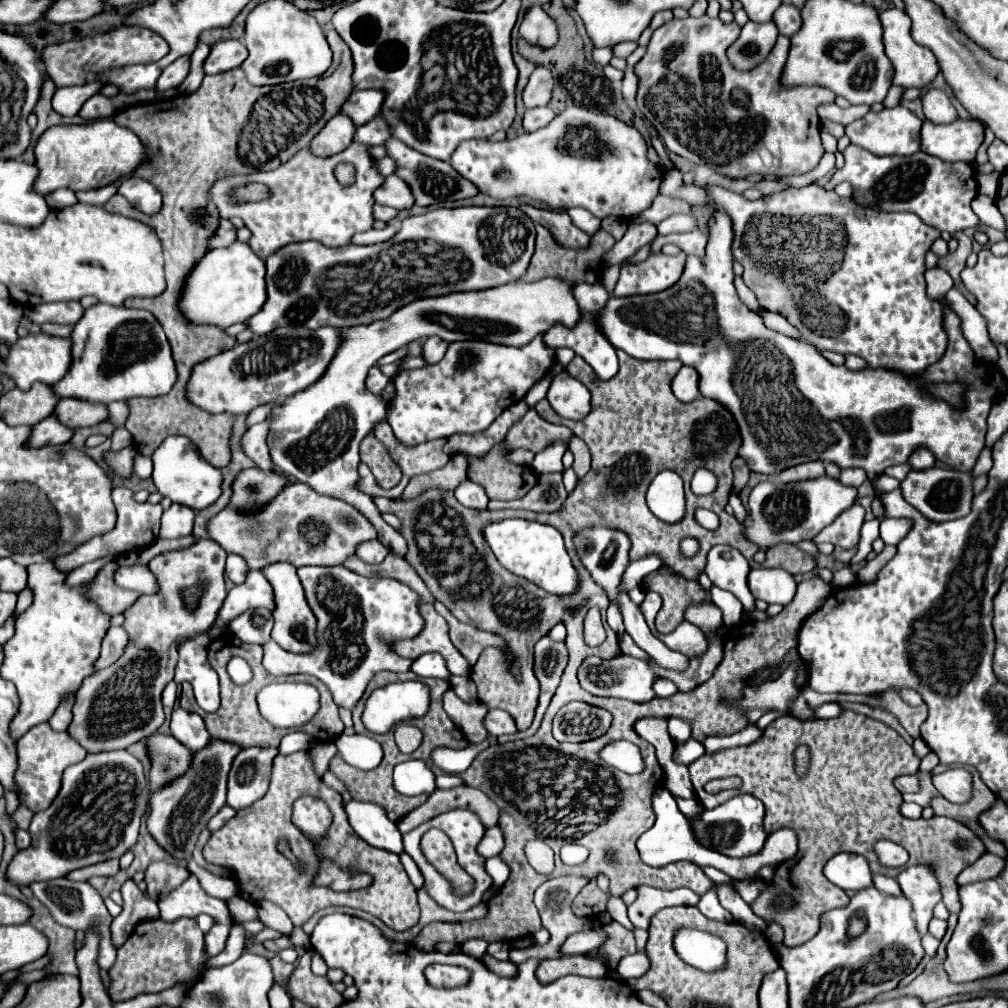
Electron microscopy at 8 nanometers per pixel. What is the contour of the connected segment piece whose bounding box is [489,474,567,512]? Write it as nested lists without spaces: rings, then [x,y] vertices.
[[[561,474],[541,475],[539,479],[537,486],[533,486],[523,498],[511,502],[491,502],[489,510],[523,508],[533,512],[557,512],[567,498],[567,490],[563,486]]]

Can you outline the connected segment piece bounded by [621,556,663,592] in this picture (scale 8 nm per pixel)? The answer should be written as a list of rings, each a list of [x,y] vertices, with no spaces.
[[[645,556],[641,560],[635,560],[627,566],[625,574],[623,574],[623,580],[621,580],[621,590],[623,592],[629,592],[637,586],[641,586],[643,578],[655,570],[659,570],[663,566],[663,562],[657,558],[657,556]]]

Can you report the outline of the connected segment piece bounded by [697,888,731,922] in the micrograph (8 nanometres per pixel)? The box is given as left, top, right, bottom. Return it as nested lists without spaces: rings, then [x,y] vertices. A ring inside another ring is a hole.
[[[711,888],[707,894],[701,896],[697,908],[699,908],[707,918],[713,918],[713,920],[719,920],[719,922],[725,922],[727,918],[731,918],[731,916],[727,916],[727,910],[721,908],[721,904],[719,904],[719,900],[717,900],[717,894],[715,894],[715,888]]]

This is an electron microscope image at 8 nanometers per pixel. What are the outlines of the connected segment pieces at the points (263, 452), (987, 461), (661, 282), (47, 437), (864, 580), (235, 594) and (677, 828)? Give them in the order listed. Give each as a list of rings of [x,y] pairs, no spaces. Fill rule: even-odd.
[[[261,422],[261,424],[255,424],[251,426],[243,438],[241,438],[241,450],[245,456],[249,456],[259,468],[275,468],[275,464],[271,462],[269,458],[269,452],[267,452],[267,444],[265,444],[265,436],[267,436],[267,422]]]
[[[983,452],[983,456],[977,460],[977,464],[975,464],[975,468],[971,470],[971,474],[973,476],[981,476],[981,474],[987,474],[989,470],[991,470],[991,466],[993,466],[993,460],[991,460],[991,452]]]
[[[651,254],[641,264],[623,264],[621,276],[615,286],[613,296],[635,296],[635,294],[653,294],[675,284],[683,272],[687,254],[677,256]]]
[[[45,418],[37,426],[31,428],[31,434],[27,438],[27,448],[43,448],[43,446],[59,446],[69,442],[73,436],[73,430],[67,430],[63,424],[59,424],[55,418]]]
[[[885,546],[881,554],[877,554],[871,562],[867,562],[859,572],[857,572],[857,578],[861,584],[873,584],[877,580],[877,574],[881,572],[881,568],[897,554],[897,548],[895,546]]]
[[[251,570],[247,574],[247,580],[241,586],[235,586],[233,590],[229,590],[215,624],[209,628],[209,638],[217,638],[219,634],[223,634],[229,626],[229,622],[233,618],[237,618],[239,614],[243,614],[243,610],[249,608],[257,608],[257,606],[265,606],[265,608],[273,608],[273,598],[271,598],[271,584],[267,584],[265,576],[259,570]]]
[[[657,786],[653,792],[653,812],[657,816],[655,824],[651,830],[647,830],[639,840],[637,840],[637,848],[641,854],[641,860],[647,866],[665,866],[669,862],[677,862],[677,860],[689,860],[695,862],[699,866],[709,864],[715,866],[717,870],[725,872],[727,876],[735,876],[735,878],[755,878],[757,876],[757,856],[747,856],[747,858],[727,858],[721,856],[719,852],[713,852],[705,846],[701,846],[689,826],[689,820],[681,814],[681,810],[675,804],[675,798],[671,796],[671,792],[667,792],[667,788]]]

